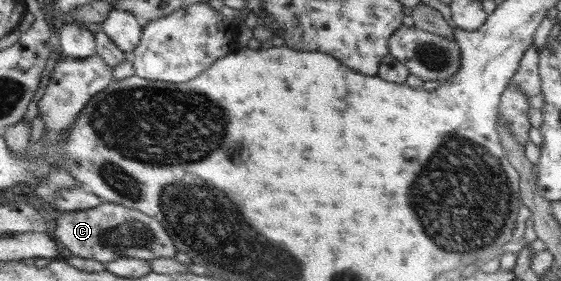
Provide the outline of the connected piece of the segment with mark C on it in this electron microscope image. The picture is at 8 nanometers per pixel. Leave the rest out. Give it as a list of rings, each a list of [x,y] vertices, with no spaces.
[[[112,201],[100,203],[96,208],[61,213],[52,234],[72,255],[102,263],[124,257],[147,261],[174,258],[179,251],[170,233],[158,219]]]

